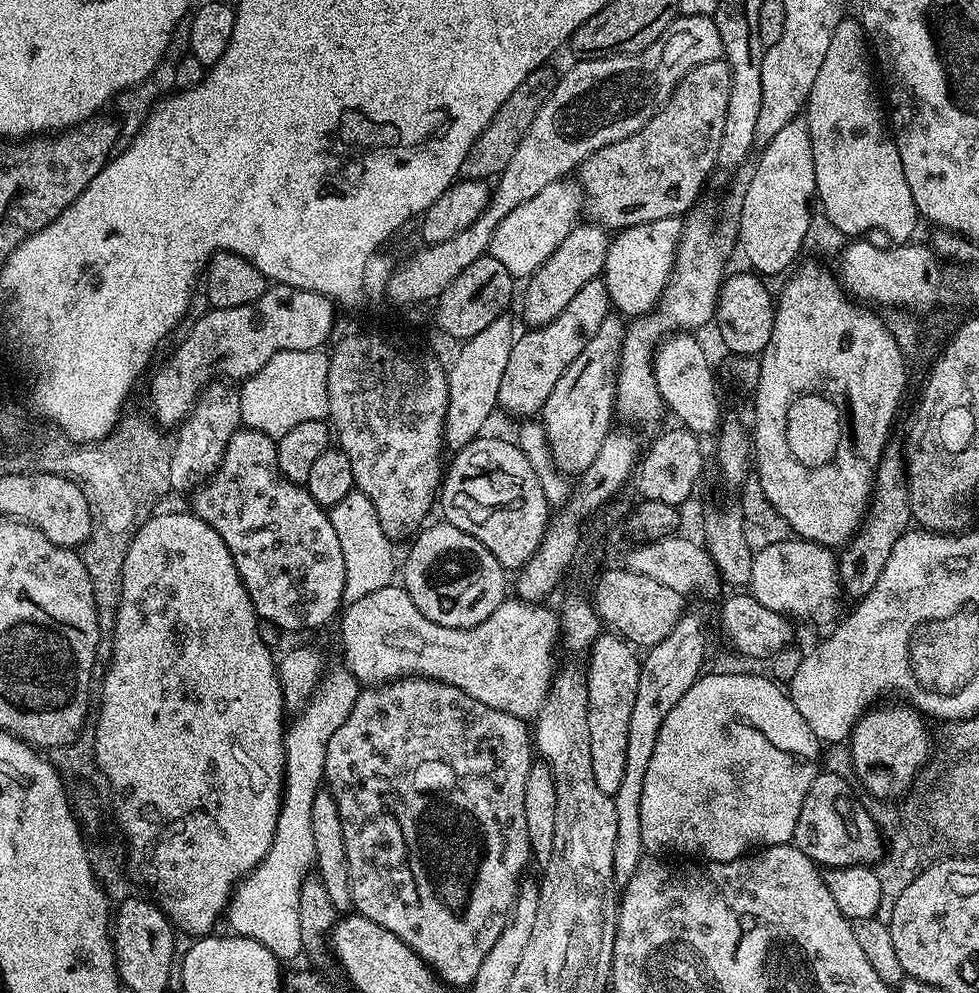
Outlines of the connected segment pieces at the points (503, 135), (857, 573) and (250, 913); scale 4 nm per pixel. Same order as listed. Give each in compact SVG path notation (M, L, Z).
M552 66L536 68L522 82L522 86L518 86L518 90L514 90L514 94L510 94L510 98L502 102L498 114L494 114L486 130L482 130L474 146L470 146L470 154L466 154L466 162L462 162L460 167L463 179L488 180L499 177L500 173L506 170L510 158L514 158L514 150L518 150L522 138L526 138L538 110L542 110L544 103L552 97L557 79L558 72L555 72Z
M892 442L884 449L884 455L876 467L876 477L872 480L872 499L868 501L862 527L841 551L845 552L840 552L838 556L839 581L845 597L849 596L852 602L858 602L870 594L874 582L878 582L878 574L882 574L886 566L886 558L890 558L890 550L894 550L894 542L898 542L900 535L909 531L912 523L906 461L901 445Z
M347 670L327 676L328 673L295 713L296 721L287 725L284 737L284 794L274 840L264 861L240 881L226 909L226 920L232 923L231 931L235 935L262 942L262 946L266 946L266 950L273 952L281 962L292 960L304 952L298 910L300 888L316 863L312 825L314 798L325 783L326 746L330 738L334 738L334 730L350 718L350 710L354 710L354 702L362 691L356 677Z

